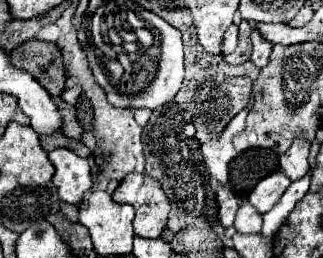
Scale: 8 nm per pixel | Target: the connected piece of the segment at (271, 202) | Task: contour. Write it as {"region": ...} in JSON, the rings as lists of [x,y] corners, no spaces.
{"region":[[[275,172],[267,178],[263,178],[253,192],[249,194],[249,202],[257,208],[257,212],[265,214],[267,210],[271,210],[275,206],[275,202],[283,196],[283,192],[289,188],[291,180],[283,174],[283,172]]]}

